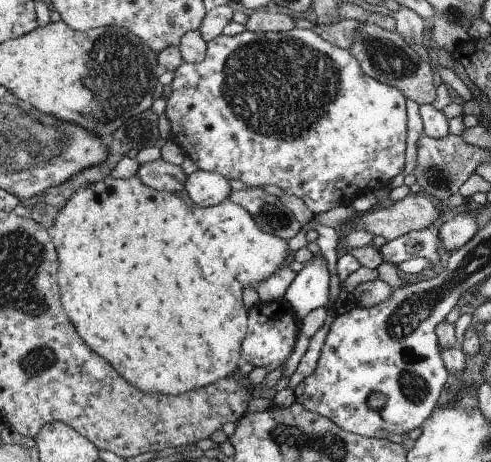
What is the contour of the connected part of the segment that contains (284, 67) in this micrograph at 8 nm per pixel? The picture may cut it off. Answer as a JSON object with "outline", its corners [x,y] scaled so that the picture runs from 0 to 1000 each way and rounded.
{"outline":[[[597,61],[568,71],[509,69],[497,65],[481,76],[444,76],[422,91],[418,121],[407,134],[387,139],[373,134],[356,147],[354,165],[344,177],[340,216],[332,240],[344,268],[346,299],[367,316],[373,331],[401,364],[436,370],[462,390],[489,390],[499,403],[566,403],[582,420],[613,433],[637,465],[664,459],[684,446],[709,446],[737,420],[760,418],[786,405],[794,390],[823,364],[827,325],[827,234],[825,208],[790,182],[754,169],[733,152],[717,117],[699,102],[680,100],[656,87],[629,63]]]}

